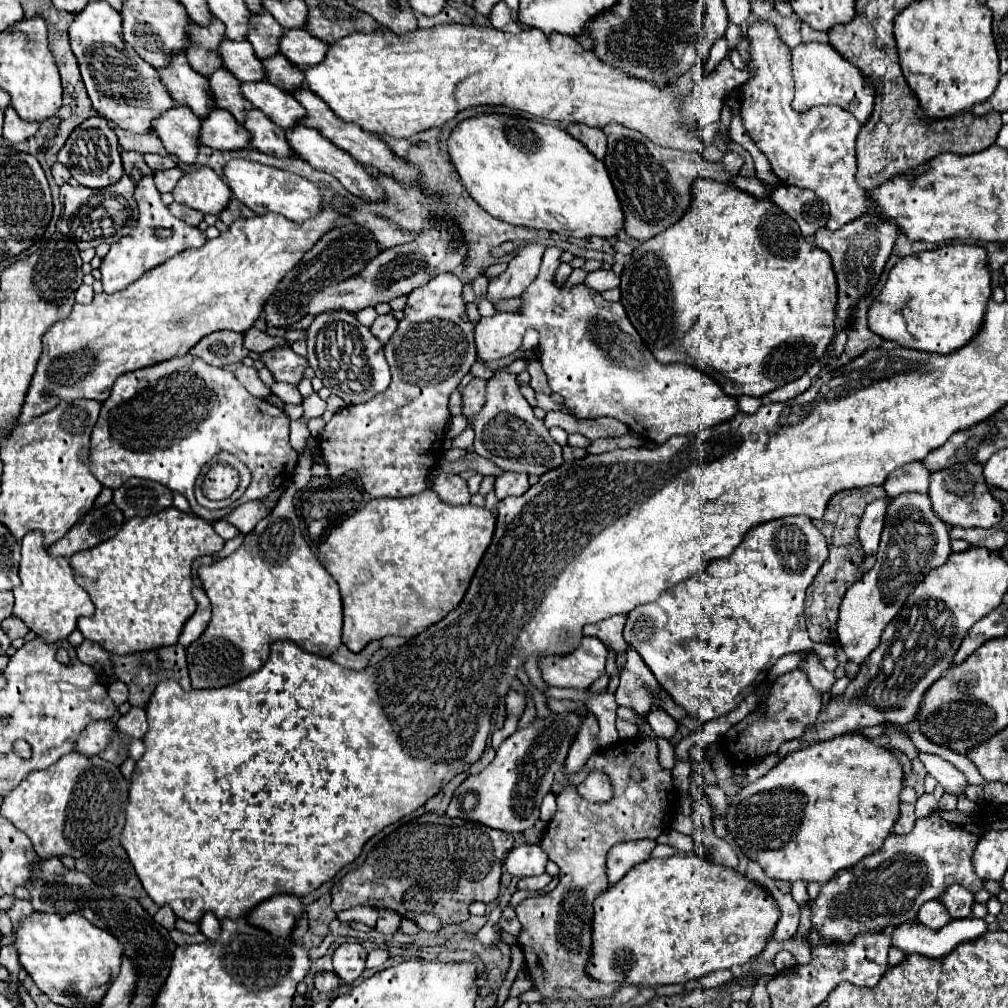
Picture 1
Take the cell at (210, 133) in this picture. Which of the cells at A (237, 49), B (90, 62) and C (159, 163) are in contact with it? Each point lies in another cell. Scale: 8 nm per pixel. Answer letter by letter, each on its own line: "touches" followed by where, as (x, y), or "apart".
A: apart
B: apart
C: apart

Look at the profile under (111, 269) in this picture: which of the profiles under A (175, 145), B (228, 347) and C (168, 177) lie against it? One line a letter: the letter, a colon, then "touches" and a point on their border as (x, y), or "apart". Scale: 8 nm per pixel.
A: apart
B: apart
C: touches (155, 184)

